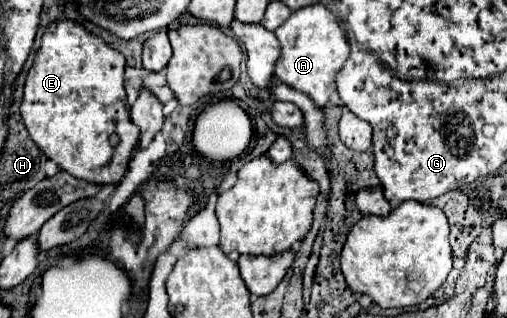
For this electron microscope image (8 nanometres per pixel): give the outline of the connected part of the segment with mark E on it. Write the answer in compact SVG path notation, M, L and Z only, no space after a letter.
M63 16L47 26L41 38L41 48L27 72L21 118L33 142L47 154L47 158L55 160L61 170L97 184L111 184L123 176L129 156L133 156L133 144L137 144L137 126L129 118L123 70L125 56L105 44L101 36L87 32L83 24Z

